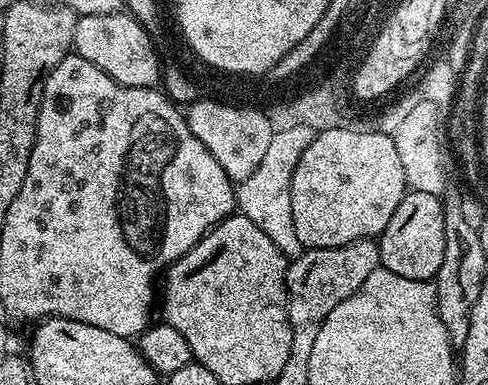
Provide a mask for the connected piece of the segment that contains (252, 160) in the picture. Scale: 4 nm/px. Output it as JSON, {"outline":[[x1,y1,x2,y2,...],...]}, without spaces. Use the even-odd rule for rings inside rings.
{"outline":[[207,96,200,97,199,101,186,107,185,117,197,140,201,140,205,148,209,148,209,152,219,161,221,168,225,168,232,182,238,184,253,175,257,164,264,159,273,133,273,125,271,126,270,120,262,114,262,109,227,102,214,102]]}

